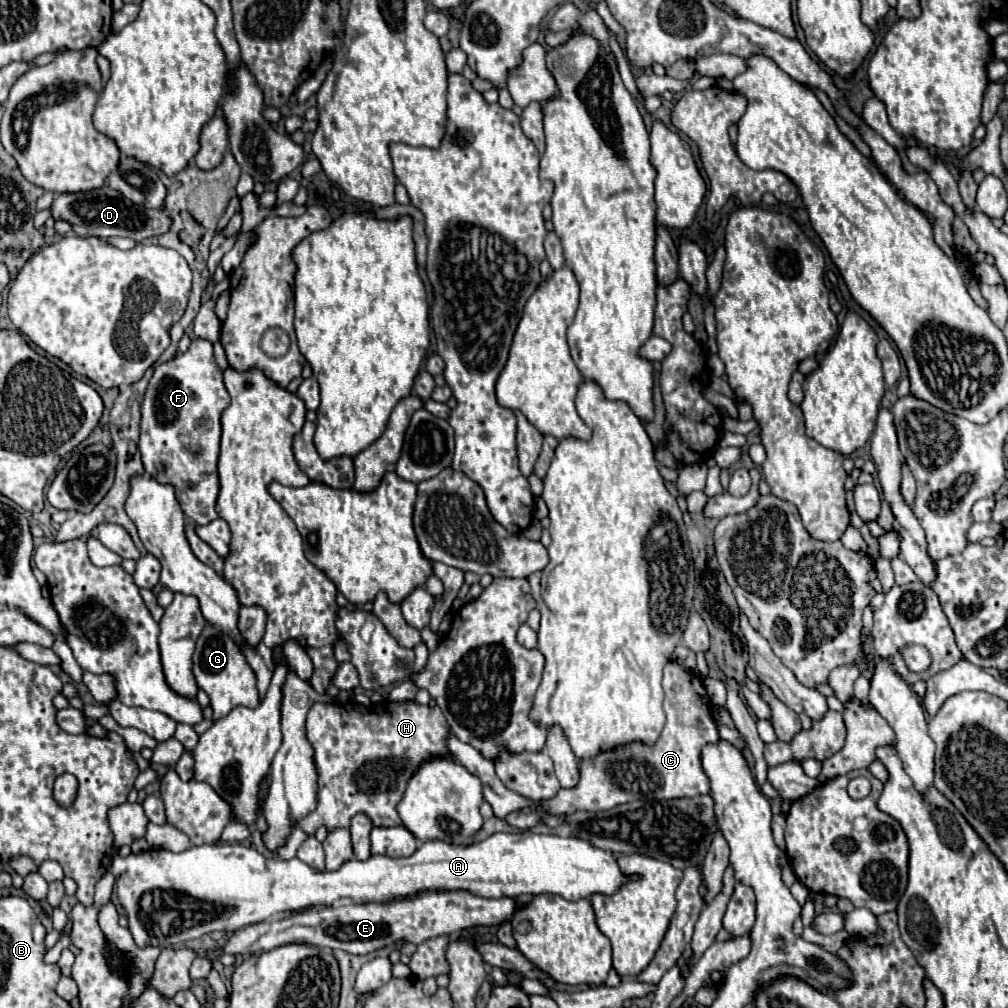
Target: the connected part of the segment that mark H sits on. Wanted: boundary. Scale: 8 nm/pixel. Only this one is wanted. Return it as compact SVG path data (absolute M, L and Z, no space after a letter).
M349 702L347 704L313 704L307 716L307 740L315 750L315 766L317 766L317 808L309 812L305 818L297 820L293 826L305 830L307 834L315 834L319 826L347 828L351 816L363 812L371 818L373 826L397 826L401 818L395 810L397 802L405 792L405 784L417 766L431 756L447 756L449 750L445 746L445 736L449 734L445 716L441 710L421 706L417 702L389 702L389 706L377 706L377 710L357 710Z

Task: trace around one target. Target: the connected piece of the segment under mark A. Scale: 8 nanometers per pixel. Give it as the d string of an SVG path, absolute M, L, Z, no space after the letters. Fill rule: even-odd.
M529 830L525 832L495 832L489 838L481 842L473 842L467 846L453 844L453 842L441 842L441 840L427 840L421 842L415 854L407 858L389 858L389 856L371 856L369 860L347 860L339 870L327 872L317 870L299 858L283 860L283 858L265 858L255 848L247 848L241 844L203 844L203 846L191 846L179 854L169 850L147 850L139 854L129 854L127 858L113 858L113 864L109 868L115 874L115 888L117 898L121 906L127 912L129 918L129 930L133 934L133 940L137 946L171 946L185 940L199 938L203 934L211 934L215 930L235 932L239 928L245 928L249 924L265 922L275 914L285 912L301 912L305 908L319 908L319 906L335 906L341 898L353 900L353 902L391 902L395 898L413 898L421 890L465 890L477 896L485 898L523 898L523 896L537 896L537 894L557 894L565 900L581 900L589 898L591 894L613 894L621 884L625 884L629 878L621 876L619 866L615 862L615 856L611 852L605 852L601 848L591 846L585 840L569 838L569 836L553 836L553 834L533 834ZM149 890L177 890L185 892L197 900L205 900L209 904L221 906L223 912L217 912L211 922L197 922L193 928L185 928L177 932L177 928L169 926L169 934L165 936L165 930L159 926L145 926L145 920L139 918L139 902L141 896Z

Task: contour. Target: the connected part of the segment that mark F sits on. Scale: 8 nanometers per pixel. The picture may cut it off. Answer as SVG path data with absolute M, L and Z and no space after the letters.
M201 338L193 340L187 352L177 352L169 362L155 366L141 402L139 452L145 472L161 484L171 484L185 516L201 526L219 518L215 512L219 494L219 416L229 402L223 370L213 358L213 346Z

